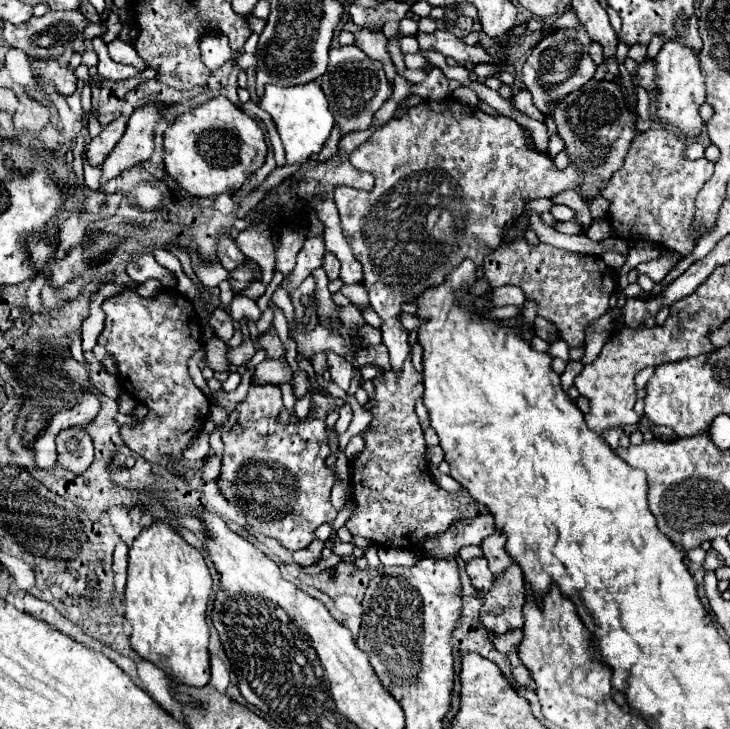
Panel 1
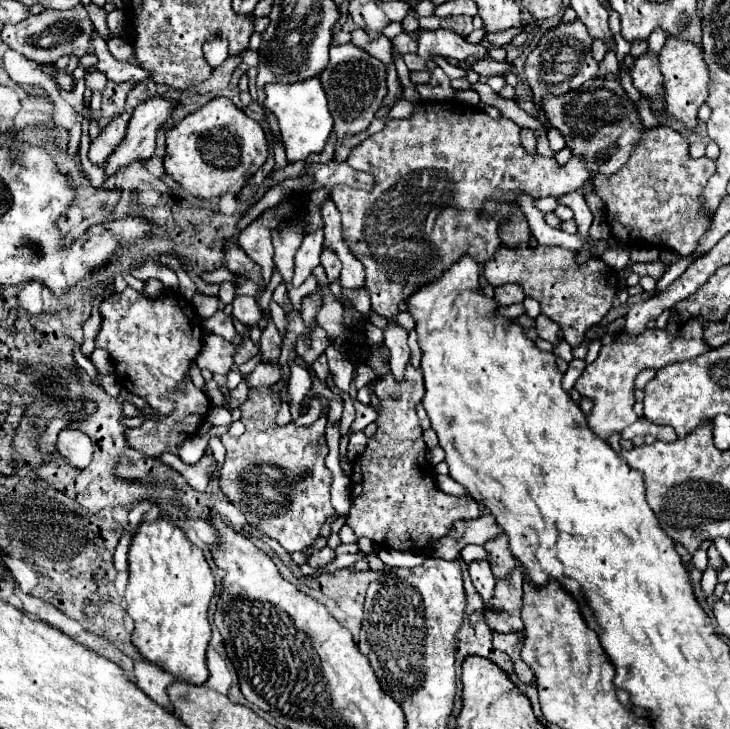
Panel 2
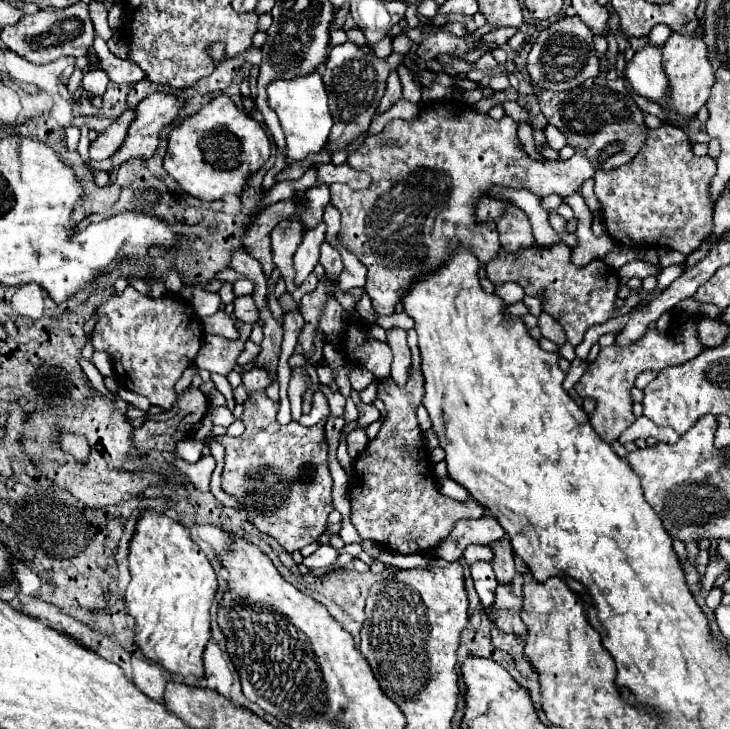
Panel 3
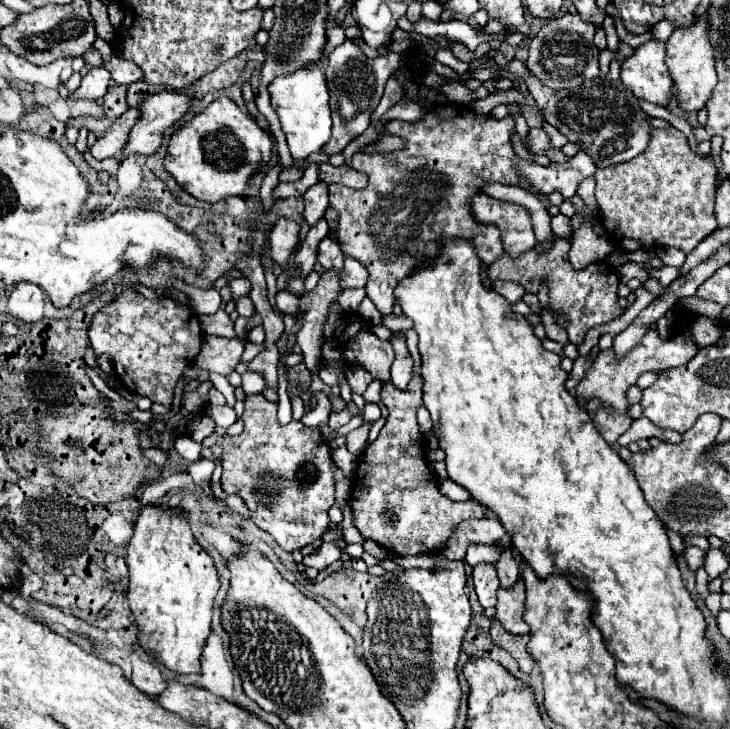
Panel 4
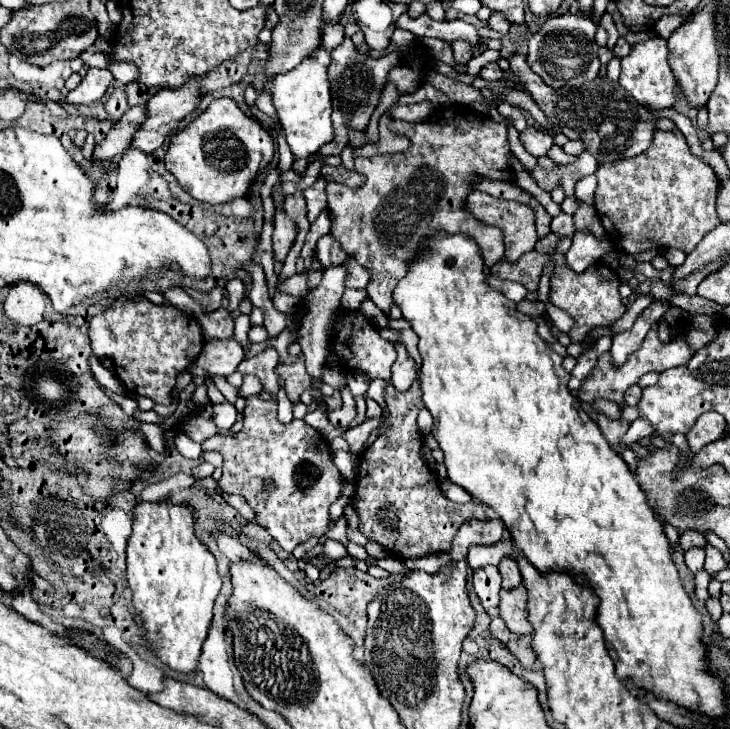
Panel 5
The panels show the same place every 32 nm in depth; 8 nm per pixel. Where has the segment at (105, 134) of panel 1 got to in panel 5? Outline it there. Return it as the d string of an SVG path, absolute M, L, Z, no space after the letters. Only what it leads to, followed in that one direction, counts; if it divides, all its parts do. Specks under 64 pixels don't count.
M144 106L128 108L128 112L124 112L124 116L110 128L108 136L100 144L94 146L92 156L96 160L108 160L108 158L114 158L114 156L122 156L124 150L132 142L134 130L144 122L144 118L146 118Z

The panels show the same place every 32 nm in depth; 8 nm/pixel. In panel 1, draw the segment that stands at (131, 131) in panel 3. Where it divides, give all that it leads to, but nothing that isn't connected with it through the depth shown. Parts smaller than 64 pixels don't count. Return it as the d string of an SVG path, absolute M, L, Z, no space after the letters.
M148 104L144 108L138 108L126 126L124 136L114 146L106 162L102 164L102 178L100 186L104 186L108 180L116 178L124 170L134 168L136 164L150 158L154 150L154 124L162 118L164 106L162 104Z

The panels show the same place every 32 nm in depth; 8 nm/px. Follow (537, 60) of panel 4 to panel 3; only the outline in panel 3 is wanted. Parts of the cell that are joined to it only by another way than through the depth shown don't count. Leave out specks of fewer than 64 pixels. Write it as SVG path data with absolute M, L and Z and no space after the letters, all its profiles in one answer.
M578 16L562 18L556 24L542 30L526 60L526 72L530 76L530 82L540 90L546 88L552 92L572 90L582 82L586 82L588 78L596 78L600 72L598 68L600 68L600 62L592 46L592 32Z

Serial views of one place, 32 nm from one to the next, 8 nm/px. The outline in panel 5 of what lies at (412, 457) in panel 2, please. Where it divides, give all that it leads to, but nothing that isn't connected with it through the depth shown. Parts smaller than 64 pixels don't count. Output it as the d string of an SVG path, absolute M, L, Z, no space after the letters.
M420 380L412 382L408 392L396 392L388 384L384 400L390 412L388 428L368 446L358 462L354 478L354 496L350 504L358 514L358 530L368 538L384 546L398 558L418 558L428 554L440 554L450 550L450 542L460 524L470 518L484 520L484 506L478 500L468 504L456 504L448 500L438 488L438 476L420 458L422 434L416 424L418 410L424 406L420 400Z

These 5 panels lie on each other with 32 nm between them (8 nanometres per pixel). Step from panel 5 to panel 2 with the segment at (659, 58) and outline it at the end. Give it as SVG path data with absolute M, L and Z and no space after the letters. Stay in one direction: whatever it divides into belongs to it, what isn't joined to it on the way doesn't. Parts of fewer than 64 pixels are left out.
M646 52L644 56L634 60L630 68L630 76L634 86L646 96L660 96L662 94L662 74L658 68L658 56Z

